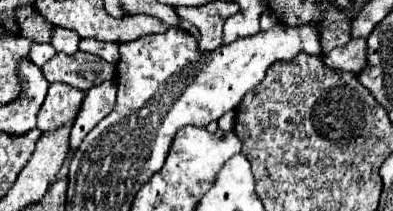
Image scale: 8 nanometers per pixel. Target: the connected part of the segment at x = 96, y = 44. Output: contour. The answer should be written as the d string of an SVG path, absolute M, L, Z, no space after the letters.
M81 39L79 51L91 53L91 55L99 55L101 59L105 59L107 63L113 63L113 65L115 65L117 59L119 59L119 45L117 45L117 43L109 43L109 41Z

